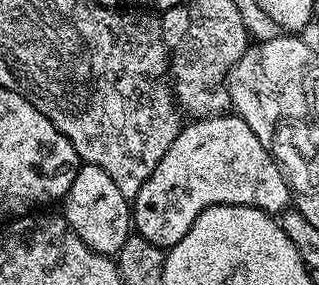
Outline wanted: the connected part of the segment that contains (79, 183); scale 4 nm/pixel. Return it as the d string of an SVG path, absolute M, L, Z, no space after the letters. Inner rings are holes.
M80 165L67 197L62 199L61 213L73 232L77 232L83 243L98 254L118 254L121 244L125 244L125 240L133 233L132 203L121 196L121 188L113 184L113 176L99 166Z

